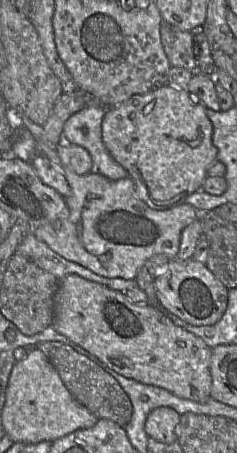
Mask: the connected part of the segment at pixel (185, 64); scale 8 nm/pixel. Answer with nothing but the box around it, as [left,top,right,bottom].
[161,21,197,71]

